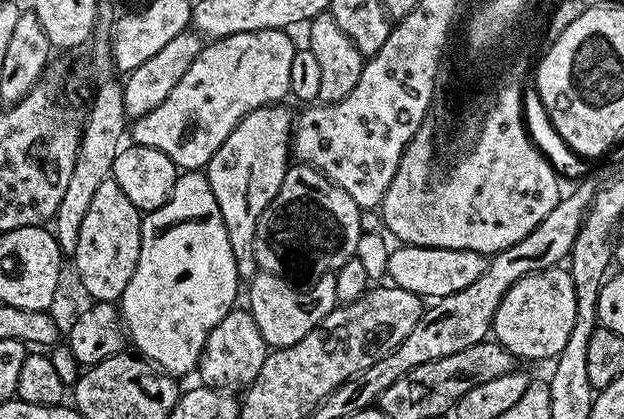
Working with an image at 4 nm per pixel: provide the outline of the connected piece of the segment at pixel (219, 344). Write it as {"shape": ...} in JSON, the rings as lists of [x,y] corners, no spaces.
{"shape":[[[240,306],[233,307],[222,318],[222,322],[210,330],[210,338],[206,338],[206,346],[202,346],[198,365],[199,383],[220,392],[243,393],[254,382],[254,378],[258,378],[258,370],[262,370],[262,362],[266,362],[269,351],[268,343],[262,338],[262,330],[258,330],[258,322],[254,322],[252,313]]]}

